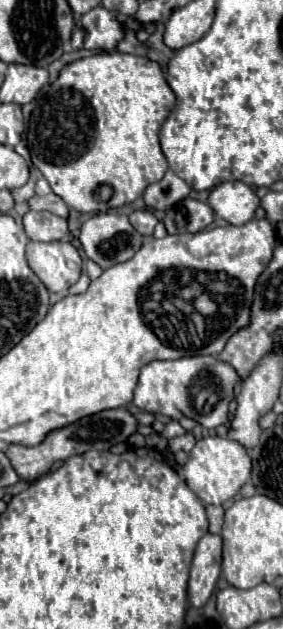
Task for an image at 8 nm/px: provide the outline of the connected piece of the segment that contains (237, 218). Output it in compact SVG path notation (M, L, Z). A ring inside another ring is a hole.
M227 181L217 185L209 195L209 205L215 215L229 221L231 225L243 225L253 219L261 205L253 187L243 181Z

